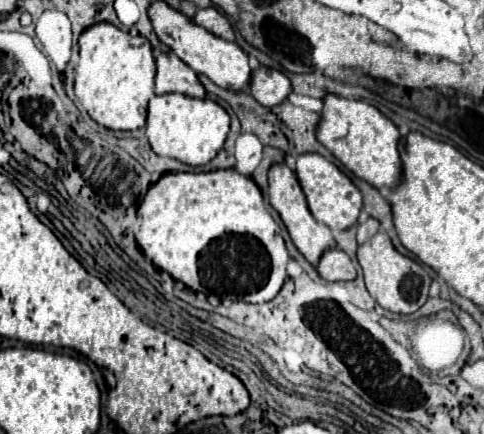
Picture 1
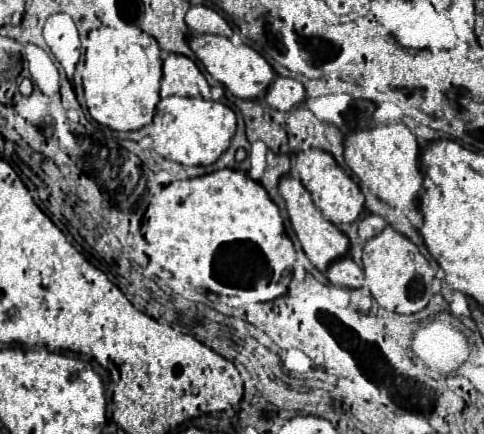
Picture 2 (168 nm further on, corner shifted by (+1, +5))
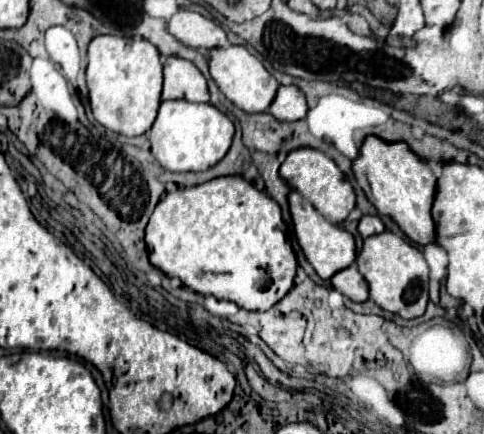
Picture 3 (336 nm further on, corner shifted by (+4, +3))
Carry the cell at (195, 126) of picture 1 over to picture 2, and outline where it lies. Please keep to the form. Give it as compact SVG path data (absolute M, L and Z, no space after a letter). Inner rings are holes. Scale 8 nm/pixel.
M170 95L158 101L156 115L150 125L150 135L160 157L178 161L182 165L210 165L230 147L234 127L236 115L224 103L202 97Z

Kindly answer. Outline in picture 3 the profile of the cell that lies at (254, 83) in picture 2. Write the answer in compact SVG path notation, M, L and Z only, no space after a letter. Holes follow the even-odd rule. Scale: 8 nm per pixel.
M231 45L227 49L211 49L209 69L221 93L245 113L265 113L277 95L277 79L263 67L263 63L255 55L251 55L241 45Z

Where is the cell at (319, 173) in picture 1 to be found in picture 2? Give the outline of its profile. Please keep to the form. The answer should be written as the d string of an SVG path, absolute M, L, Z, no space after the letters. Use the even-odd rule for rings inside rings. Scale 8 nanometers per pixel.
M306 149L298 153L298 177L304 183L304 187L310 191L316 207L320 213L332 221L334 225L338 223L352 223L362 214L364 209L365 197L362 195L362 189L348 177L348 174L337 164L332 155L316 149Z

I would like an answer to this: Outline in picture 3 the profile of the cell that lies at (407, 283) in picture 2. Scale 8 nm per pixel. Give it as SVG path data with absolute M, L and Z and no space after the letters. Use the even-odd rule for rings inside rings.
M391 231L365 239L363 249L357 257L357 267L369 283L371 299L385 311L395 313L403 319L415 319L425 313L429 303L429 267L423 251L397 237Z

